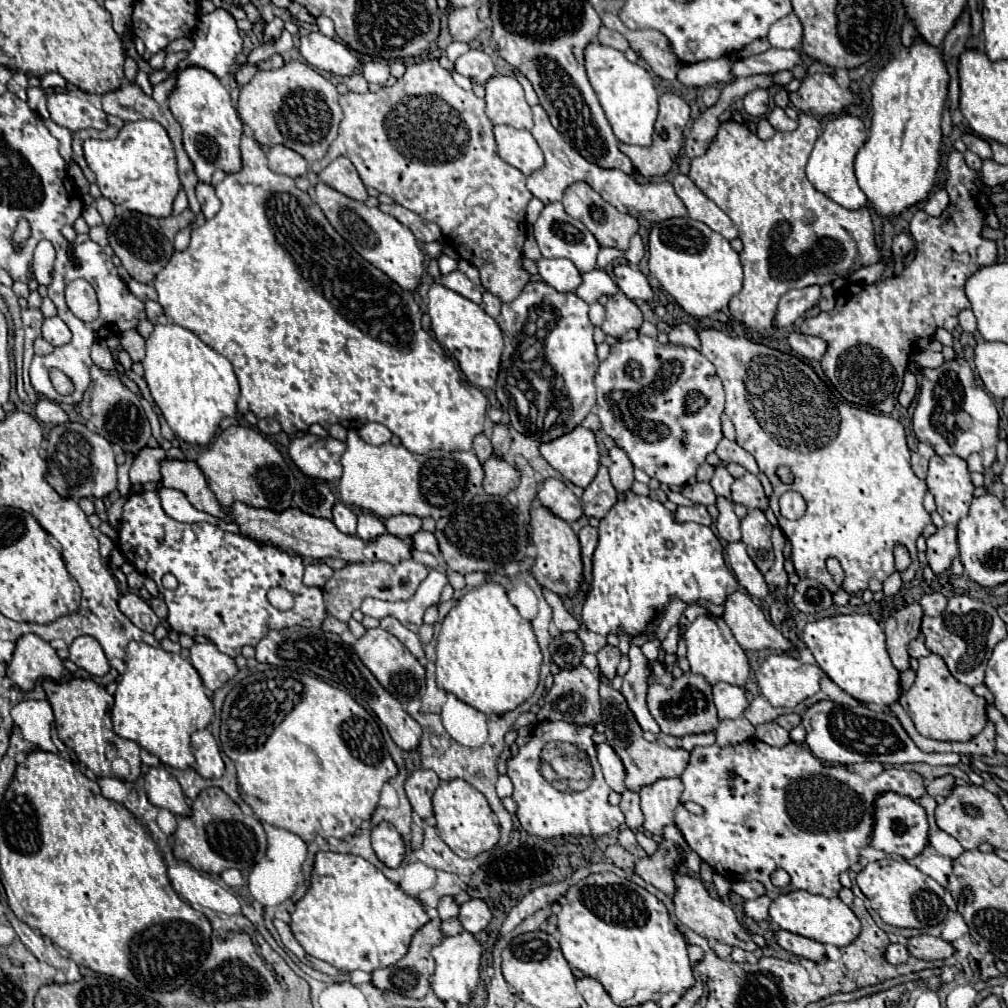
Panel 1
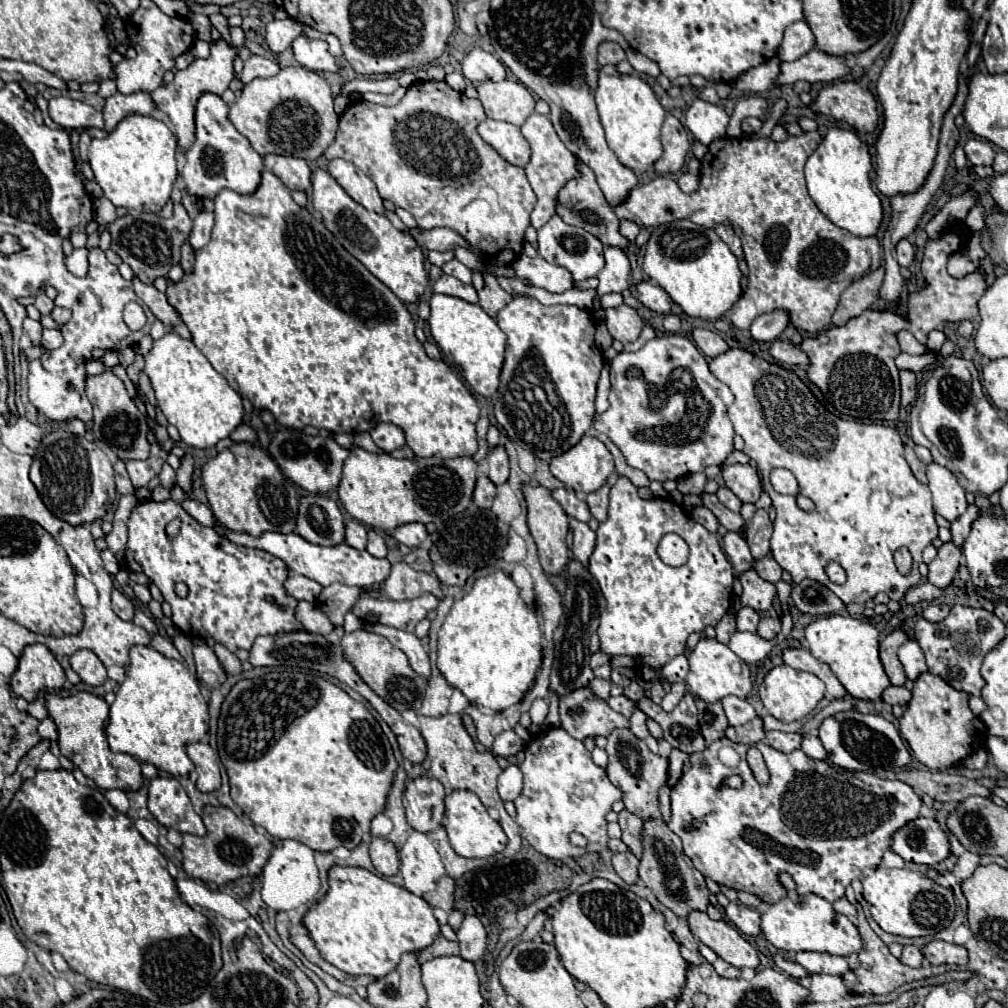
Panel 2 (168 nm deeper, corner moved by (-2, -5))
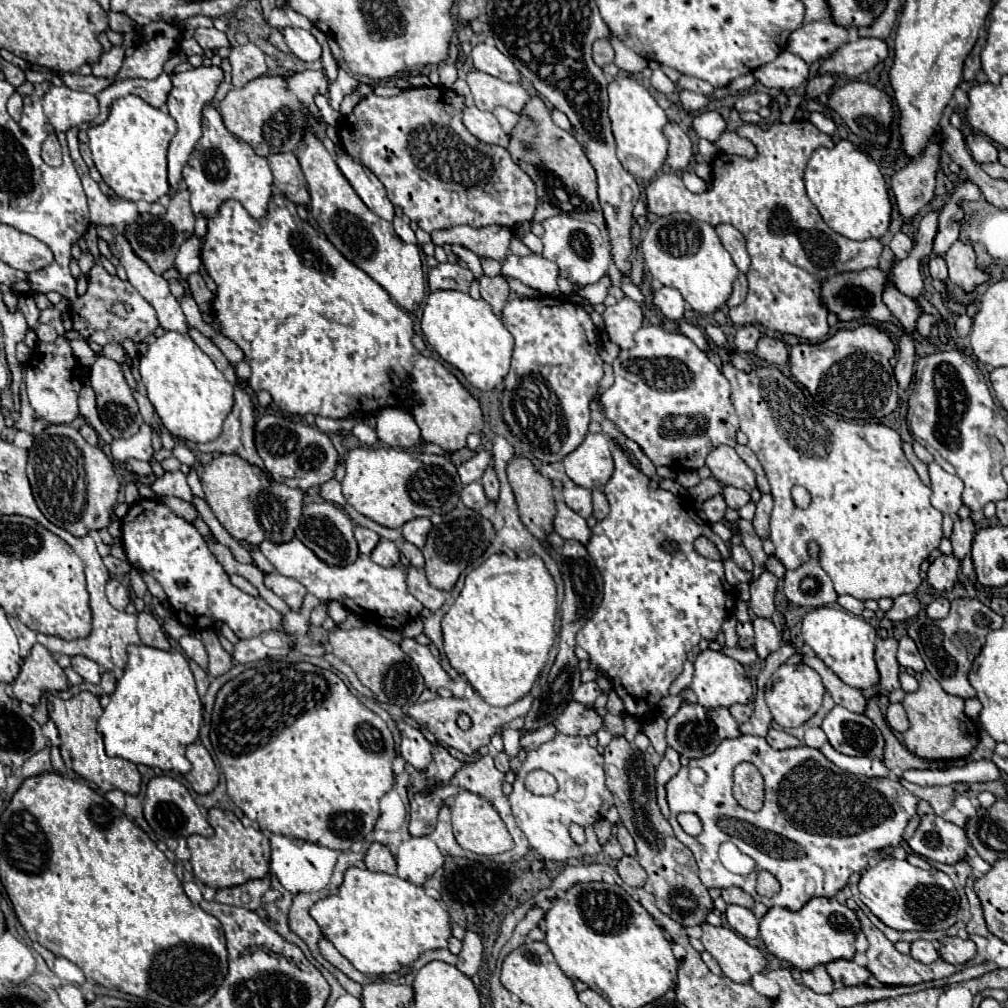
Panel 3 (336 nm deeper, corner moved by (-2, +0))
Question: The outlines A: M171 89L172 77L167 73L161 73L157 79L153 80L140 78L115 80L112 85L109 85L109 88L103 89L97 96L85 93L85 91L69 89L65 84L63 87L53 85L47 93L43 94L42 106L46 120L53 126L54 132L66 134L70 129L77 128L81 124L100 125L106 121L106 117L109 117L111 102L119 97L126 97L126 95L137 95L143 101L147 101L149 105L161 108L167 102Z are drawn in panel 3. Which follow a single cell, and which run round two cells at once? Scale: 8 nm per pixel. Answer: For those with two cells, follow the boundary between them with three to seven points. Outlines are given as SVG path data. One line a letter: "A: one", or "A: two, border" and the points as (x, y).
A: two, border (96, 96), (99, 111), (91, 122), (92, 124)

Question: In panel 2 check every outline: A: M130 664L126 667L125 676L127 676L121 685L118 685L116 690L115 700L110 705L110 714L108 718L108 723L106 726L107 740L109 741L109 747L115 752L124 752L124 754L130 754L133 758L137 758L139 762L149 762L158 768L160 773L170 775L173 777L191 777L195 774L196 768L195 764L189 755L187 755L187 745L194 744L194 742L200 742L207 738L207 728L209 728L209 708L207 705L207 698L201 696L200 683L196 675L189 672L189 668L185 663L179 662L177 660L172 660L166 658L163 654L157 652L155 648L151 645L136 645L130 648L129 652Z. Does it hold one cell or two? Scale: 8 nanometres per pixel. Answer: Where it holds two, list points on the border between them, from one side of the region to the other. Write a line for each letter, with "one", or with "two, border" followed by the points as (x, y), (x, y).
A: one

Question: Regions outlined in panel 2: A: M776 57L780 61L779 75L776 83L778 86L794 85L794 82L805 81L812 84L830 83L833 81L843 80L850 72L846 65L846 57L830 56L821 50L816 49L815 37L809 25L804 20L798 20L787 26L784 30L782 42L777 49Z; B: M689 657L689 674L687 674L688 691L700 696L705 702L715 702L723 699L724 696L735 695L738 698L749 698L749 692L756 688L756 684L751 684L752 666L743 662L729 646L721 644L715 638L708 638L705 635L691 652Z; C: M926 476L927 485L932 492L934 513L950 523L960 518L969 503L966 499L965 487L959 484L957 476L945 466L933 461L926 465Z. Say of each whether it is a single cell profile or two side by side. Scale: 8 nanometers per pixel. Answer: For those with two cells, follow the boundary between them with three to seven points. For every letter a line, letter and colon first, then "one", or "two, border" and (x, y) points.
A: two, border (815, 48), (809, 49), (803, 55), (791, 61), (780, 61)
B: one
C: one

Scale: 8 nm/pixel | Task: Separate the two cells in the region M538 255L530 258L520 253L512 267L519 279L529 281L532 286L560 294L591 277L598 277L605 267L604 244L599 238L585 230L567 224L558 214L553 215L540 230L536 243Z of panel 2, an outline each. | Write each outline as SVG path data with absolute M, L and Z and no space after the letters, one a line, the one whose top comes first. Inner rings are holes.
M558 214L553 215L540 230L538 230L538 241L536 243L538 255L547 262L563 266L571 272L576 285L583 283L591 277L598 277L601 269L605 267L604 244L599 238L585 230L567 224Z
M520 253L513 261L512 267L519 279L529 281L532 286L547 290L549 293L560 294L576 285L569 270L547 262L540 255L530 258Z

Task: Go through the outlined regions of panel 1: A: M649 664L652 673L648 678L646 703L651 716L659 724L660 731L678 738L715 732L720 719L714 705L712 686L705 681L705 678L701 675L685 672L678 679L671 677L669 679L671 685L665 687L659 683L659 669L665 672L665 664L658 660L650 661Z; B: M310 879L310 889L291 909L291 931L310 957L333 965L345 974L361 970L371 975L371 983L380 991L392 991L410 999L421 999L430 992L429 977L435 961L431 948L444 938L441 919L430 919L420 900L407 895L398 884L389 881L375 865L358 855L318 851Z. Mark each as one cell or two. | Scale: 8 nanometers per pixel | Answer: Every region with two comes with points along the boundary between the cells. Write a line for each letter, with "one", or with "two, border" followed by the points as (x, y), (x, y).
A: one
B: two, border (430, 920), (412, 935), (408, 949), (400, 959), (383, 968), (376, 968), (370, 973)

